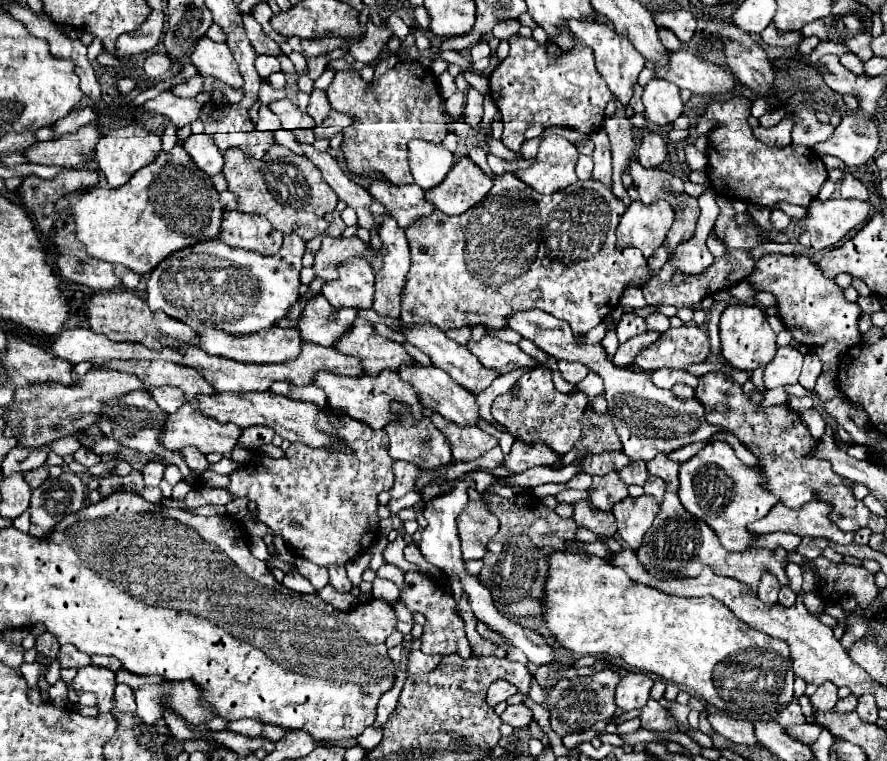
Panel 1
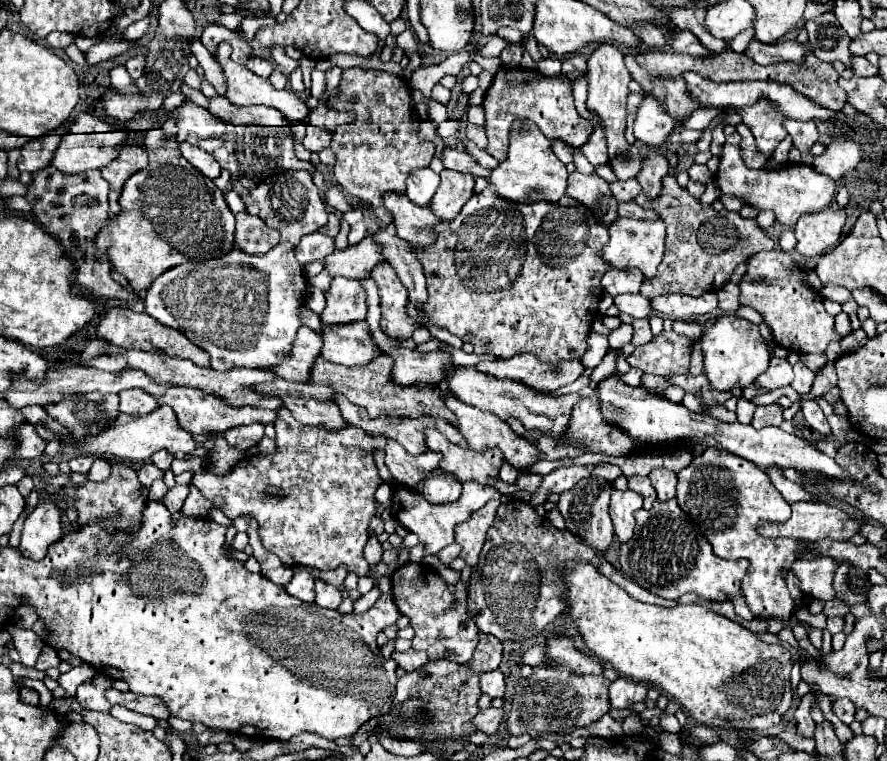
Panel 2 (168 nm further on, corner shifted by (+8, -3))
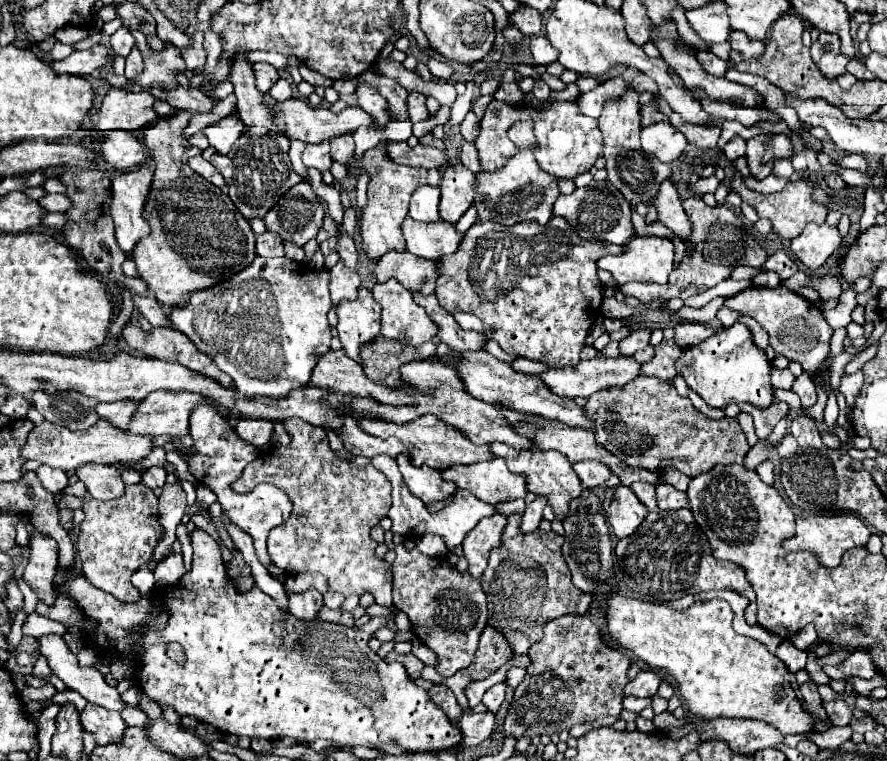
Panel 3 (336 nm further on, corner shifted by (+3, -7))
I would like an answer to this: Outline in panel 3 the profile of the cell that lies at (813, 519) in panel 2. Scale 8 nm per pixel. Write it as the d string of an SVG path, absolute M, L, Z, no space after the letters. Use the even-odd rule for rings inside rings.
M852 513L846 515L832 515L832 517L824 517L824 515L798 515L796 517L796 537L786 539L782 545L788 551L810 551L812 555L816 555L818 563L826 569L834 569L838 567L842 555L852 549L852 547L864 547L870 539L870 529L864 525L862 519L858 519Z

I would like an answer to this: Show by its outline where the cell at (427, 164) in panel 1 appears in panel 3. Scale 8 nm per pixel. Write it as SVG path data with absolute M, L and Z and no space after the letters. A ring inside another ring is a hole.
M430 185L418 187L418 191L414 191L414 195L412 195L408 217L416 219L416 221L424 221L424 223L438 221L440 219L438 201L440 201L438 187L430 187Z

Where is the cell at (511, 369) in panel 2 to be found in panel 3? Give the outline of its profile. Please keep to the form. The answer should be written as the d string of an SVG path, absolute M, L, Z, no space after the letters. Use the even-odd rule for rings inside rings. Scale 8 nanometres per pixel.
M616 357L616 359L588 359L588 361L580 361L574 367L564 367L564 369L550 369L548 373L542 373L542 381L550 387L552 393L560 395L560 397L590 397L596 391L608 389L612 385L626 385L632 379L636 379L640 375L640 363L634 357Z

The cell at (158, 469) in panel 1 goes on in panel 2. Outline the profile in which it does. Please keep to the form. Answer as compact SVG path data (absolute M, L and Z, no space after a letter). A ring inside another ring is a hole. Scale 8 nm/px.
M145 463L137 473L139 473L139 481L141 481L141 485L147 487L147 489L151 487L151 483L153 483L155 479L161 479L161 477L163 477L163 471L161 471L159 467L155 467L153 463Z

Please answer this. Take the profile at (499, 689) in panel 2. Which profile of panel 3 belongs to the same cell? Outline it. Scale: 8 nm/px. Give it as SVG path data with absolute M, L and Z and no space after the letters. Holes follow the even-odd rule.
M496 683L494 687L490 687L486 693L484 693L484 699L482 703L488 707L488 711L496 713L504 701L504 691L506 691L506 685L504 683Z

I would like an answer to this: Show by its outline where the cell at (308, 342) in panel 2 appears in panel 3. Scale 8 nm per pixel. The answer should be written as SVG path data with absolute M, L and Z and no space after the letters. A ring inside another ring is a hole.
M342 349L330 351L318 359L318 365L312 371L312 387L336 391L342 395L370 397L386 405L414 405L414 399L402 389L388 389L370 381L364 369L354 363Z

